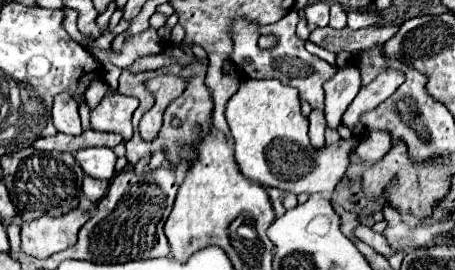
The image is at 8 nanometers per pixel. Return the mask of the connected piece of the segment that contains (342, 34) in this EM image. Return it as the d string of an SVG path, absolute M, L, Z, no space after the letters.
M330 26L326 28L316 28L310 34L310 40L330 52L358 52L358 50L368 50L376 44L384 44L388 38L392 38L396 34L398 26L368 26L368 28L360 28L360 30L352 30L352 28L342 28L342 30L334 30Z

